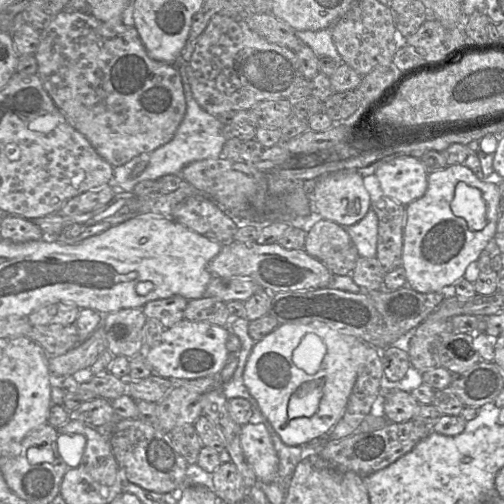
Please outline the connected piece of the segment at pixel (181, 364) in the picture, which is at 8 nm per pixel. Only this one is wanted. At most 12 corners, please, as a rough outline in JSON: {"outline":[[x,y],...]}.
{"outline":[[182,319],[144,351],[154,374],[197,380],[227,363],[228,329]]}

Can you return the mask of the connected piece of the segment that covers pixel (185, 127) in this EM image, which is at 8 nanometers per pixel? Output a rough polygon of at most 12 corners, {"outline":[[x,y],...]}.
{"outline":[[188,62],[179,72],[186,112],[174,137],[151,153],[134,180],[180,175],[217,159],[225,142],[218,116],[195,101]]}

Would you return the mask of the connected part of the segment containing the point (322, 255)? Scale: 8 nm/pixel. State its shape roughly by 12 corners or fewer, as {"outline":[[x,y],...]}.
{"outline":[[320,219],[304,250],[322,261],[351,243],[344,227]]}

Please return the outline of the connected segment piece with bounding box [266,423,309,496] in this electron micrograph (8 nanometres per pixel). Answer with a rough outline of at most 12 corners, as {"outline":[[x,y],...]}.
{"outline":[[270,423],[266,427],[279,457],[277,481],[286,491],[301,453],[309,444],[289,446]]}

